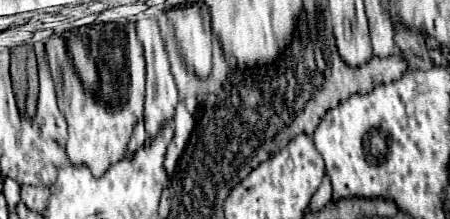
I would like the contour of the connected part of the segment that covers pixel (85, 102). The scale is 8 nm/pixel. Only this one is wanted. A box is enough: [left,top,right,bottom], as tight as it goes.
[45,23,145,177]

